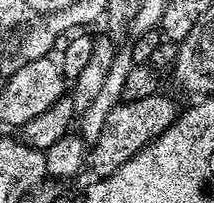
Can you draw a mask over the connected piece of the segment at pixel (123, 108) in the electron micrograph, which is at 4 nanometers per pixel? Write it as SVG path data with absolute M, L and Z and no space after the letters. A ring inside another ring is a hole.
M160 92L153 96L145 96L145 100L133 100L132 102L120 102L105 116L105 128L101 128L101 137L97 139L97 144L89 147L89 170L95 173L96 179L107 178L125 160L137 156L149 145L152 140L159 138L170 128L177 117L175 102L171 98L166 98L166 93Z

